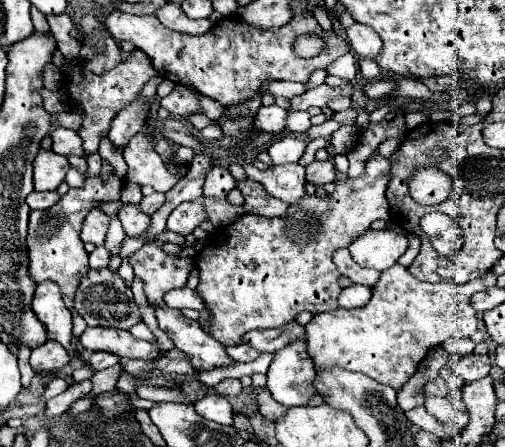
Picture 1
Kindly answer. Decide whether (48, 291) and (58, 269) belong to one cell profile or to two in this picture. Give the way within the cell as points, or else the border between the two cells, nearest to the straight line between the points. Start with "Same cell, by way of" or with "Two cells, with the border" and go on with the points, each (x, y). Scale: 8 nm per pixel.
Two cells, with the border (38, 285), (45, 280), (52, 280), (61, 288), (65, 306), (67, 306), (72, 314), (72, 337)

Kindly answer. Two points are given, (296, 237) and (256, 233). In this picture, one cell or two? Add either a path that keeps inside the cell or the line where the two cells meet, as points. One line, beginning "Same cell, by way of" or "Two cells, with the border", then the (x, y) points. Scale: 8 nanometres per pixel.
Same cell, by way of (276, 230)

